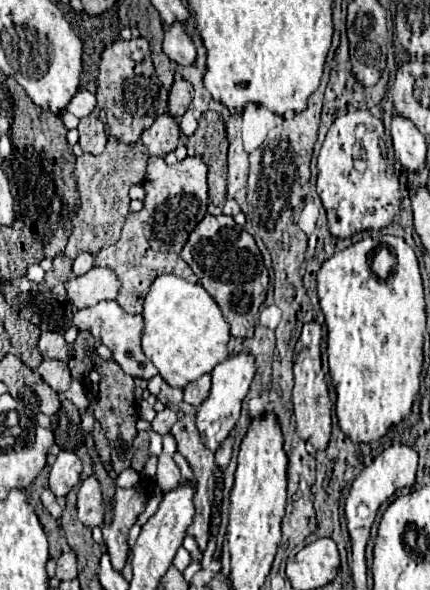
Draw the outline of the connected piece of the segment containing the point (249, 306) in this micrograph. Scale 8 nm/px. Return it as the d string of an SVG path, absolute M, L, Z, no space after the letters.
M207 214L189 234L179 256L191 266L191 270L199 276L203 288L219 304L223 318L231 326L231 336L245 338L257 318L259 306L263 304L269 286L267 268L263 264L259 248L255 248L255 238L245 228L235 224L231 216Z

